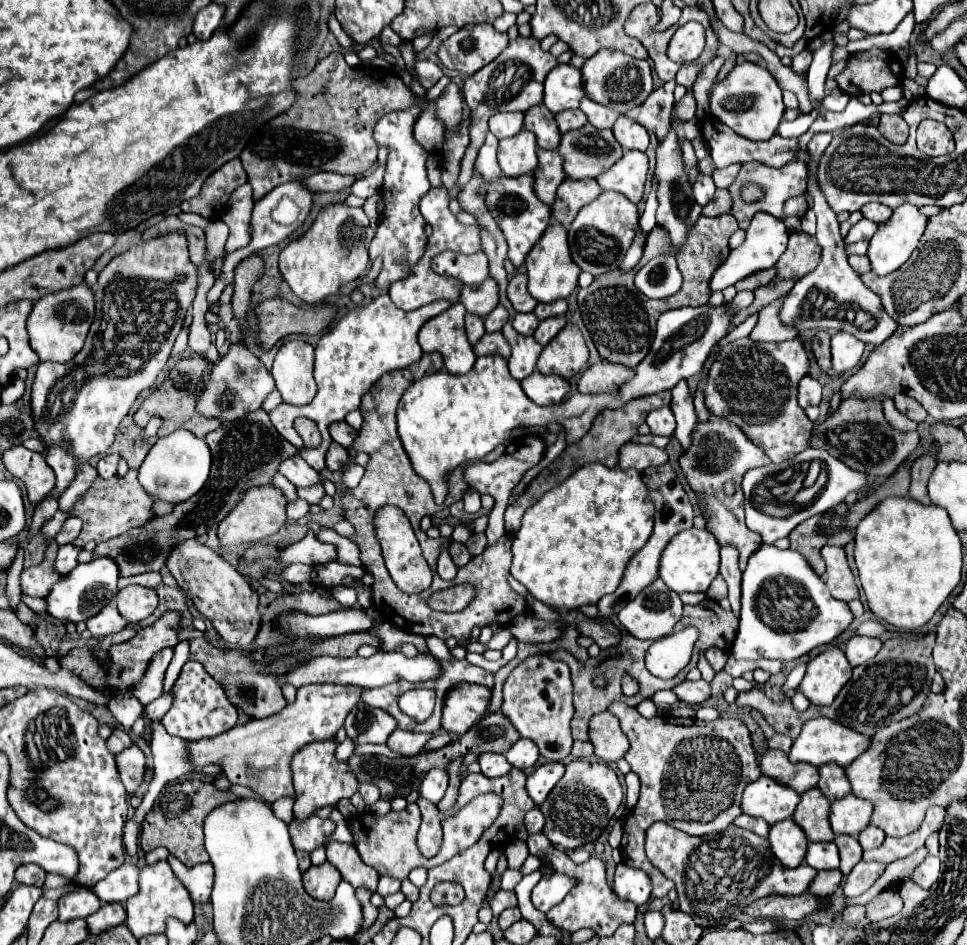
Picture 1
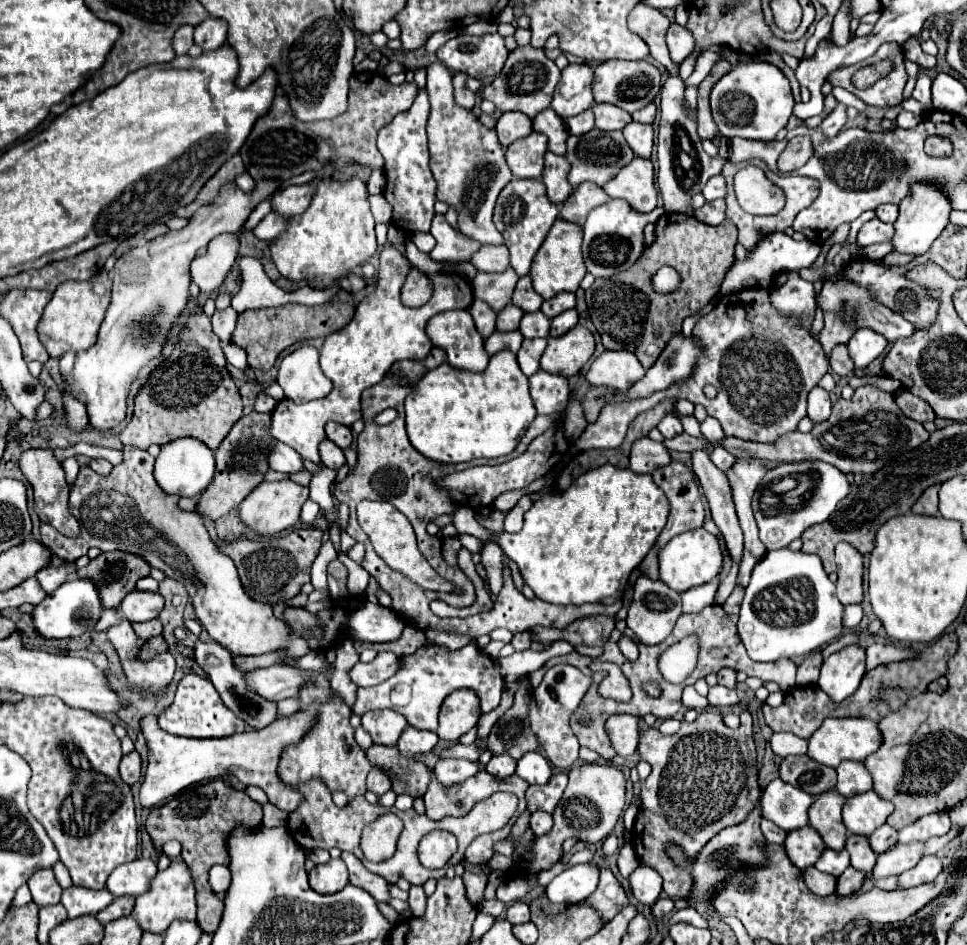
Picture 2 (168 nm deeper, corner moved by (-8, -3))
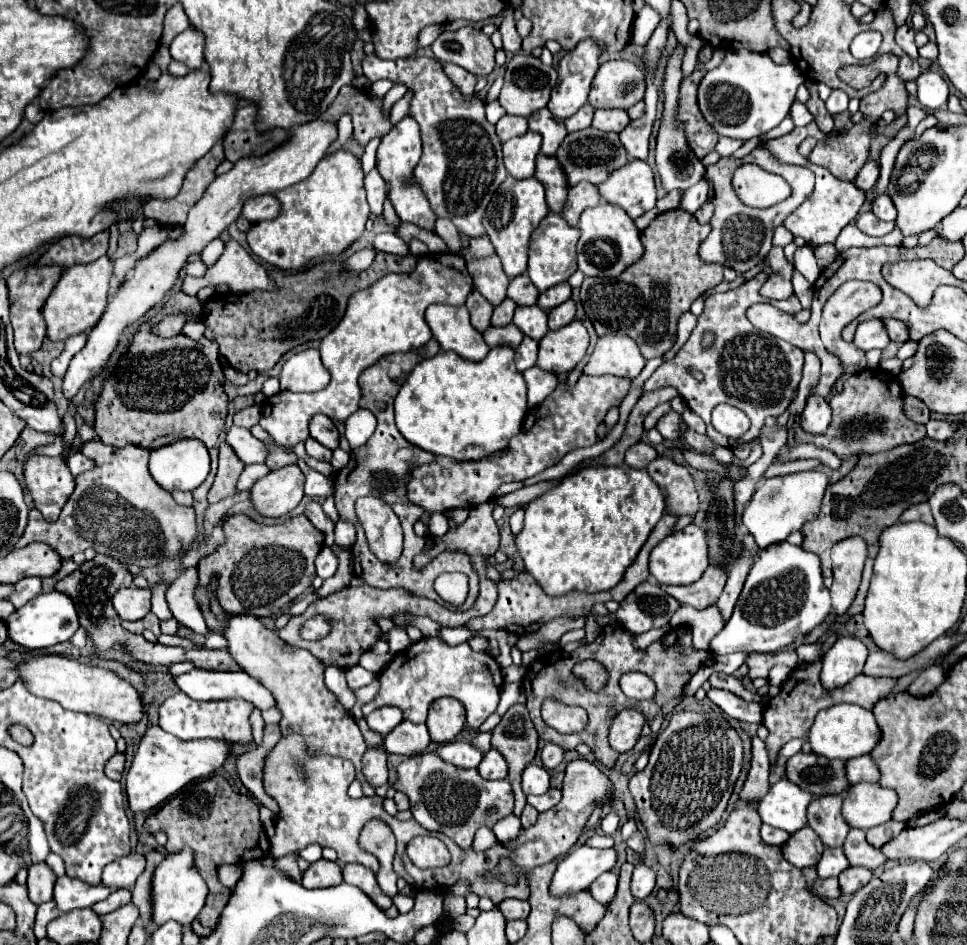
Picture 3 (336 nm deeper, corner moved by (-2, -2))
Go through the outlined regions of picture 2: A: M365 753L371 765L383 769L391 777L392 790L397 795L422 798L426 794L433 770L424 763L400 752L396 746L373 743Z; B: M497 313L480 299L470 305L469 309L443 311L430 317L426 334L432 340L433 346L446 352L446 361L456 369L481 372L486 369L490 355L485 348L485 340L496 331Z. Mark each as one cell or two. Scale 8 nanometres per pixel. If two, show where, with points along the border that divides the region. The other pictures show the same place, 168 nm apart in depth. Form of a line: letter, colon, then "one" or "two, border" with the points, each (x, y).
A: one
B: two, border (469, 309), (475, 329), (484, 340)

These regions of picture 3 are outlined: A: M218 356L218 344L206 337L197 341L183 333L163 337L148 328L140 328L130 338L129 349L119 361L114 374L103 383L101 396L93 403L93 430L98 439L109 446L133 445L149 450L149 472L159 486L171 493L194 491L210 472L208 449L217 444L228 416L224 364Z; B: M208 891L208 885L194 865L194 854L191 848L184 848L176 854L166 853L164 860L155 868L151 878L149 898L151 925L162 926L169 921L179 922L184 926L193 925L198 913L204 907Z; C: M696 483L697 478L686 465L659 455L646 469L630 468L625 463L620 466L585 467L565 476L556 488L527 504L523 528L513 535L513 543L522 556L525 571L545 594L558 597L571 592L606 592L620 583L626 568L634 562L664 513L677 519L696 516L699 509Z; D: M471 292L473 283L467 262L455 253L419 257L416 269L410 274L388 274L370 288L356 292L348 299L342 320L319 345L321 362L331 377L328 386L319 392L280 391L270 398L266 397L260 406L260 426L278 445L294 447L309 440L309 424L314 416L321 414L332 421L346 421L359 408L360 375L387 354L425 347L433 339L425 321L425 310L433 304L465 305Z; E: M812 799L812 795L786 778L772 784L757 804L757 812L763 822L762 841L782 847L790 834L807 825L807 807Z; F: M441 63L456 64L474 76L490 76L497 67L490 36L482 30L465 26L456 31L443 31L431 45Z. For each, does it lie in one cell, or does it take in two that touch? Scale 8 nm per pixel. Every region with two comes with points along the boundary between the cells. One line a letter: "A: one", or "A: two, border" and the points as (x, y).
A: two, border (207, 449), (198, 439), (185, 438), (155, 447), (149, 451)
B: one
C: two, border (646, 469), (647, 474), (657, 485), (663, 496), (665, 512)
D: one
E: two, border (762, 823), (768, 823), (789, 834)
F: one

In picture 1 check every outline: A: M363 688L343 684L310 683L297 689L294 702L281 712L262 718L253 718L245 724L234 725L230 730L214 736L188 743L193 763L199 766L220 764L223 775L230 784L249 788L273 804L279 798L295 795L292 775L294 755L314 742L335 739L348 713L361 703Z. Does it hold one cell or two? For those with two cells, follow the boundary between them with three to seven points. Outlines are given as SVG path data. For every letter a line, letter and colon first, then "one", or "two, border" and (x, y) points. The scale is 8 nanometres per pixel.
A: one

